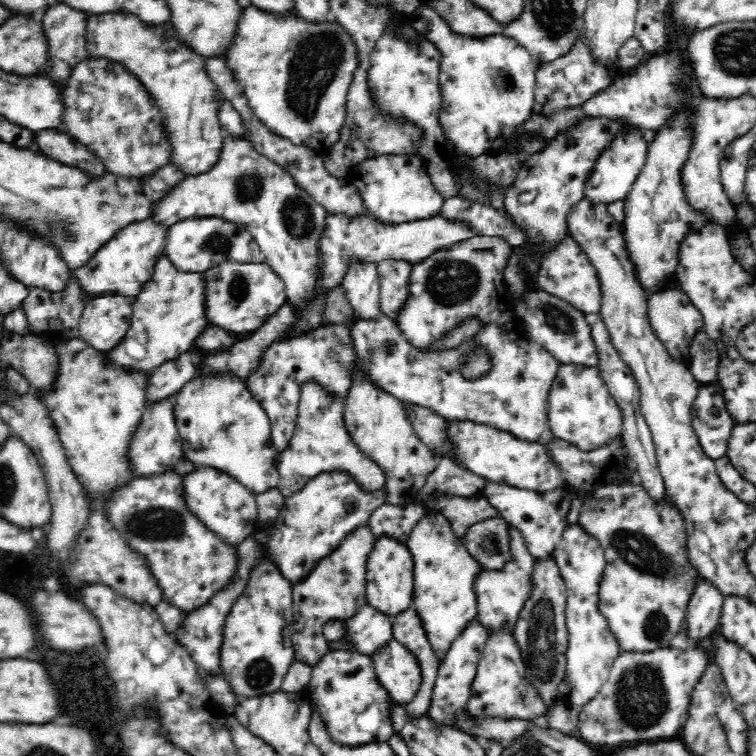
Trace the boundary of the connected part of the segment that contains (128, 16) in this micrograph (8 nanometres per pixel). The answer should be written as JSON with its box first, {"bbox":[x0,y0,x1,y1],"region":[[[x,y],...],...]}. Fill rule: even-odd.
{"bbox":[86,11,228,175],"region":[[[130,11],[91,14],[86,27],[86,46],[90,56],[121,62],[131,73],[137,74],[142,84],[150,91],[164,114],[165,134],[168,134],[173,150],[170,163],[181,166],[188,175],[204,174],[215,166],[225,141],[225,130],[219,113],[228,100],[222,95],[218,83],[208,75],[204,63],[208,57],[186,45],[171,21],[150,25]]]}

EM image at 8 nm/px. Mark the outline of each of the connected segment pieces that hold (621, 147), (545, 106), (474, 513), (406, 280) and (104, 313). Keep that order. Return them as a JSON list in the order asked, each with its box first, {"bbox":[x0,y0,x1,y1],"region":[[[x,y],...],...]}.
[{"bbox":[585,128,647,205],"region":[[[639,128],[622,132],[620,136],[610,142],[610,146],[598,158],[594,172],[586,184],[585,197],[592,202],[604,205],[612,204],[616,200],[624,200],[630,192],[642,165],[646,162],[647,144]]]},{"bbox":[533,38,613,113],"region":[[[578,38],[577,44],[566,54],[552,62],[539,64],[536,71],[535,102],[533,110],[538,113],[551,113],[562,107],[575,107],[604,90],[613,80],[606,66],[596,65],[587,52],[587,46]]]},{"bbox":[430,495,498,537],"region":[[[479,495],[472,497],[442,496],[440,501],[430,506],[430,510],[442,513],[450,521],[458,537],[463,536],[469,524],[498,515],[497,510],[490,507],[486,498]]]},{"bbox":[377,258,414,322],"region":[[[388,258],[377,263],[380,275],[380,312],[392,322],[398,322],[398,314],[411,300],[410,275],[414,264],[406,260]]]},{"bbox":[79,295,134,351],"region":[[[100,295],[83,308],[79,338],[96,350],[109,351],[121,346],[130,326],[134,297]]]}]

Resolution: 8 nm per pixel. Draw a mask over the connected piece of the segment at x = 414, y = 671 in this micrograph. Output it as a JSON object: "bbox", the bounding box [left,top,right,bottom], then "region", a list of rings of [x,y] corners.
{"bbox":[372,639,422,704],"region":[[[396,639],[372,654],[380,682],[398,704],[412,702],[422,682],[422,667],[414,653]]]}

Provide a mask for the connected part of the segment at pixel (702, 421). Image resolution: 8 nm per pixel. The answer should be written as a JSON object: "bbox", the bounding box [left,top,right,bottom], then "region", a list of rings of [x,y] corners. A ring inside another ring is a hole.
{"bbox":[692,381,737,460],"region":[[[717,381],[700,385],[693,406],[697,408],[692,413],[694,430],[702,449],[714,460],[726,455],[729,438],[737,422],[726,408],[722,385]]]}

